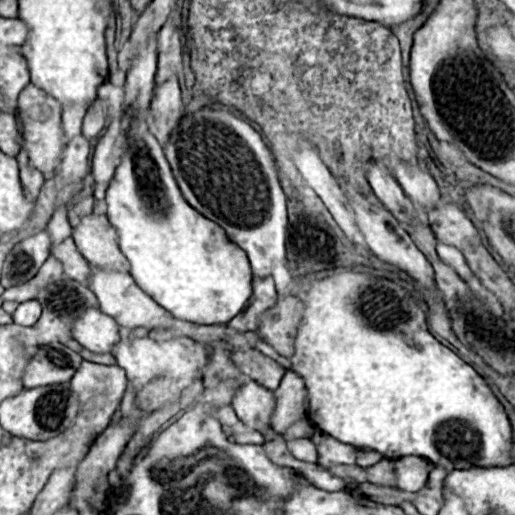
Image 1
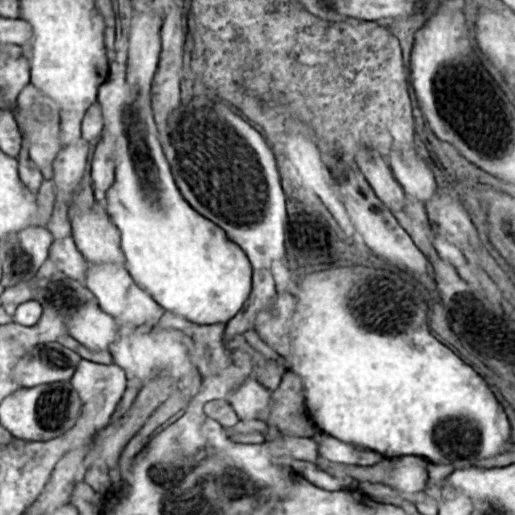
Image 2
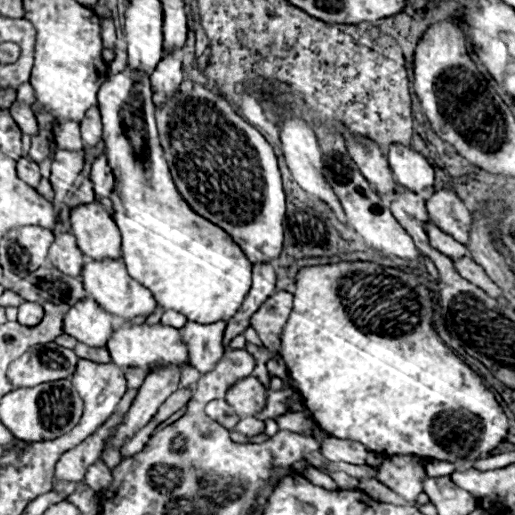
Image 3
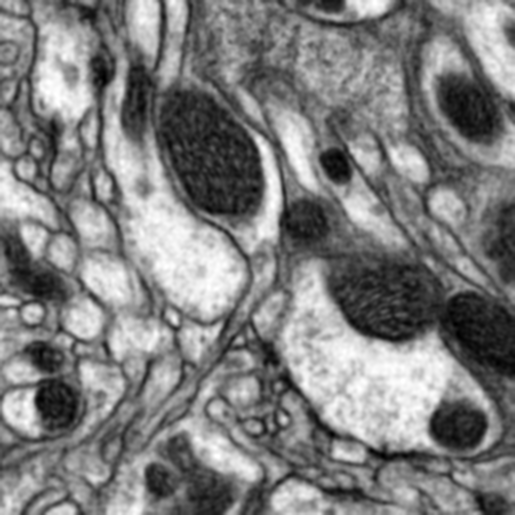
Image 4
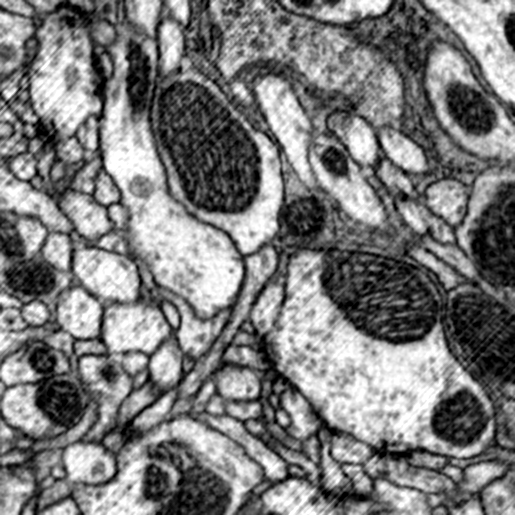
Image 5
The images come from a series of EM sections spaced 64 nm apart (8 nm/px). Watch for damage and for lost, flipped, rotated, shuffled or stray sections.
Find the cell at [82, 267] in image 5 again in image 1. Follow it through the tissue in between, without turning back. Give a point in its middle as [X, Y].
[119, 297]

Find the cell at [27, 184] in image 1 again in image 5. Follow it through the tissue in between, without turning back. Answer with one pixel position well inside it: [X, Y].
[24, 166]

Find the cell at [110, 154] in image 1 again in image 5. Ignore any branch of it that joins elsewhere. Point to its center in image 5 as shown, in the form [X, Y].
[106, 194]

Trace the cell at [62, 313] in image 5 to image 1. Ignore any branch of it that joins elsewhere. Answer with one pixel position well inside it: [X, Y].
[94, 331]

